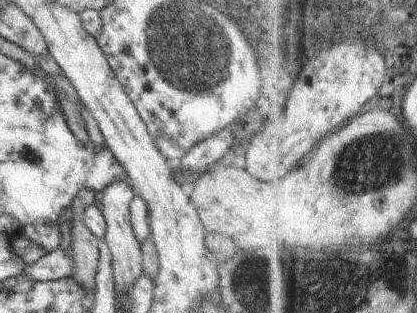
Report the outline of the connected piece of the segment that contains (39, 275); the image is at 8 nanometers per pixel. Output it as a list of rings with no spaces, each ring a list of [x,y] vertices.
[[[57,248],[35,263],[29,264],[21,276],[25,275],[35,281],[60,280],[72,277],[75,268],[72,256],[68,256],[65,250]]]

